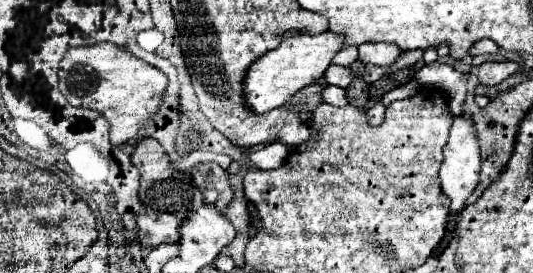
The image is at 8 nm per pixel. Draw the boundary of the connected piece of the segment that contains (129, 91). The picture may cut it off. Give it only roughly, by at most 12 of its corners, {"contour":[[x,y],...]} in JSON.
{"contour":[[113,43],[75,47],[59,89],[103,113],[123,145],[161,107],[169,79]]}

